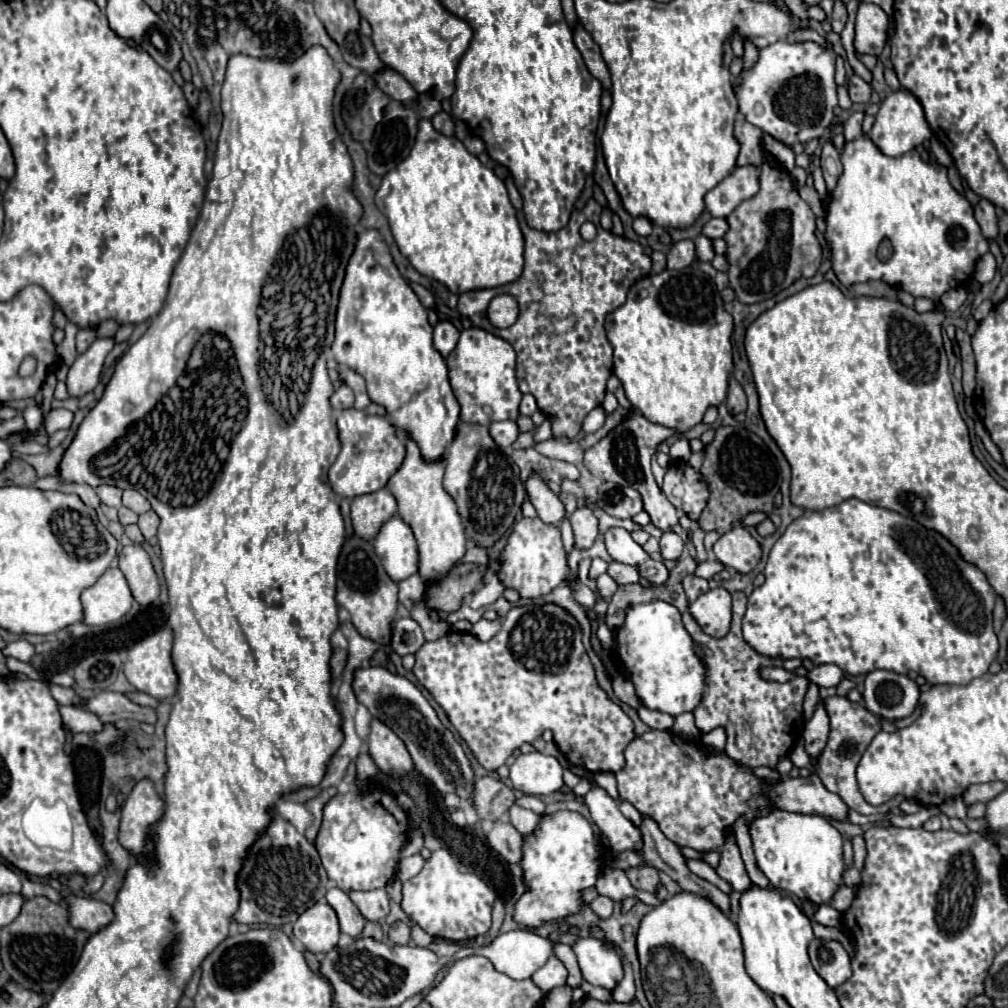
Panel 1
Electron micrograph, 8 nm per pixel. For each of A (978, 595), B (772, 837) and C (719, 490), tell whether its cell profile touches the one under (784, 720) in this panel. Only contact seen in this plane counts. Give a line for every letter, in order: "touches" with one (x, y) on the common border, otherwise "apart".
A: touches (754, 648)
B: apart
C: apart

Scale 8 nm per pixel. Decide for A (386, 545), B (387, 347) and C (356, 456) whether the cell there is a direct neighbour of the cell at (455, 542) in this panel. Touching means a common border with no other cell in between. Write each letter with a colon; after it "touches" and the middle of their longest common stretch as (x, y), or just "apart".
A: touches (414, 539)
B: touches (420, 452)
C: touches (400, 464)

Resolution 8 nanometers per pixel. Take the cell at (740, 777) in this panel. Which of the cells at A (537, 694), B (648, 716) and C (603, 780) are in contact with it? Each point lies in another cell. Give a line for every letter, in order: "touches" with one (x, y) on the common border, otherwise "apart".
A: touches (624, 756)
B: touches (661, 730)
C: touches (617, 787)

